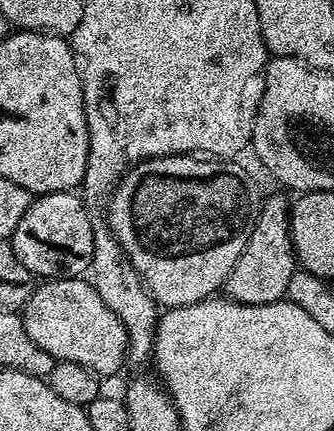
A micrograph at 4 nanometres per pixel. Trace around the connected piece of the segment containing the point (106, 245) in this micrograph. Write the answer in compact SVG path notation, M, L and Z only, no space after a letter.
M98 225L94 228L94 252L88 279L94 284L96 293L100 293L100 301L104 301L104 305L108 305L108 309L112 309L112 313L116 313L124 325L129 362L142 363L145 359L147 362L154 349L154 328L158 325L160 308L114 240L109 226Z

